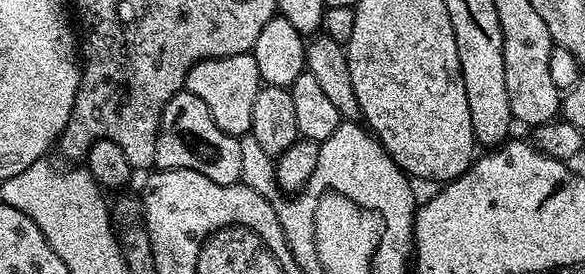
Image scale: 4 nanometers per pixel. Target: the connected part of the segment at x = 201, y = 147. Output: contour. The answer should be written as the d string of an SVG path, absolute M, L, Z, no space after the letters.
M184 91L165 103L154 168L188 169L205 175L205 179L213 179L218 185L238 185L241 181L241 143L238 137L221 131L221 127L213 123L213 115L209 115L209 107L205 107L204 101Z

